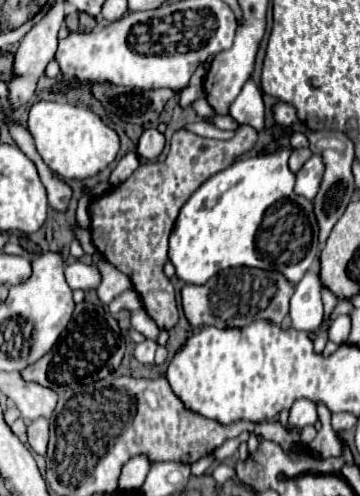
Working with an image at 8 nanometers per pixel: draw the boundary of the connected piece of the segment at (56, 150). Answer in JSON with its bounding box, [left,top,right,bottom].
[28,103,120,181]

